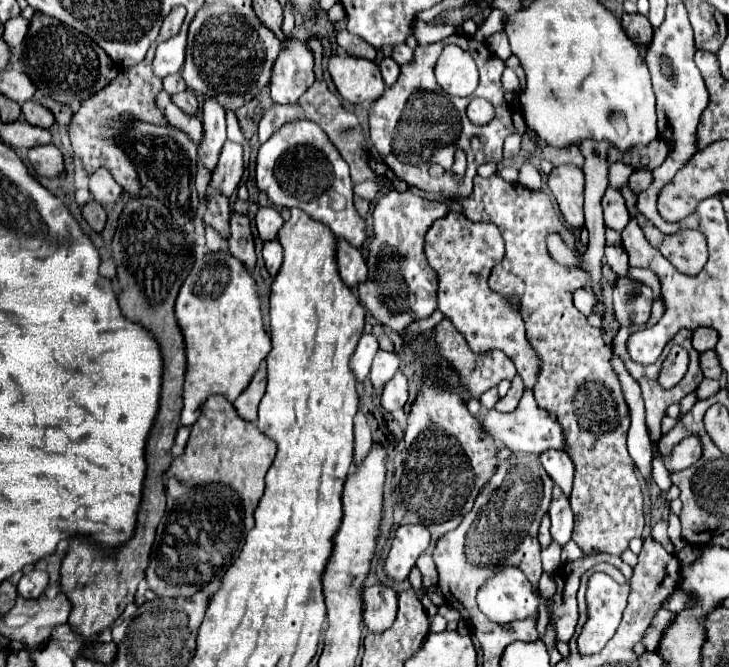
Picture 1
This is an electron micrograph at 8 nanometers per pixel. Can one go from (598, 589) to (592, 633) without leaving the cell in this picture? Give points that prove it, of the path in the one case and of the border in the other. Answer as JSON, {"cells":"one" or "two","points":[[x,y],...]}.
{"cells":"one","points":[[594,614],[593,628]]}

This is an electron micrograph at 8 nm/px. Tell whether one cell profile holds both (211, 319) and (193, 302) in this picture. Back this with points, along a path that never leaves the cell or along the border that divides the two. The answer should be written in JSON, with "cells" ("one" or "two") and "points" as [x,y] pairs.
{"cells":"one","points":[[209,304]]}

